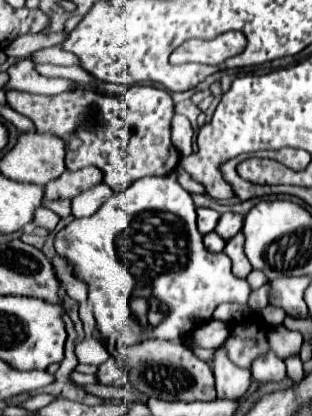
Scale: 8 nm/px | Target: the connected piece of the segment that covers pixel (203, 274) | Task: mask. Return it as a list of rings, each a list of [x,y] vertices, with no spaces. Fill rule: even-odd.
[[[175,172],[167,176],[147,176],[133,182],[127,190],[113,194],[101,210],[89,218],[73,220],[57,232],[55,250],[67,258],[77,276],[89,286],[89,300],[95,306],[95,336],[105,346],[127,350],[145,338],[183,340],[193,330],[211,320],[213,310],[223,302],[247,304],[251,288],[247,280],[233,276],[227,254],[211,254],[203,246],[203,236],[197,230],[197,216],[191,194],[175,180]],[[147,298],[145,310],[133,310],[133,300]]]

